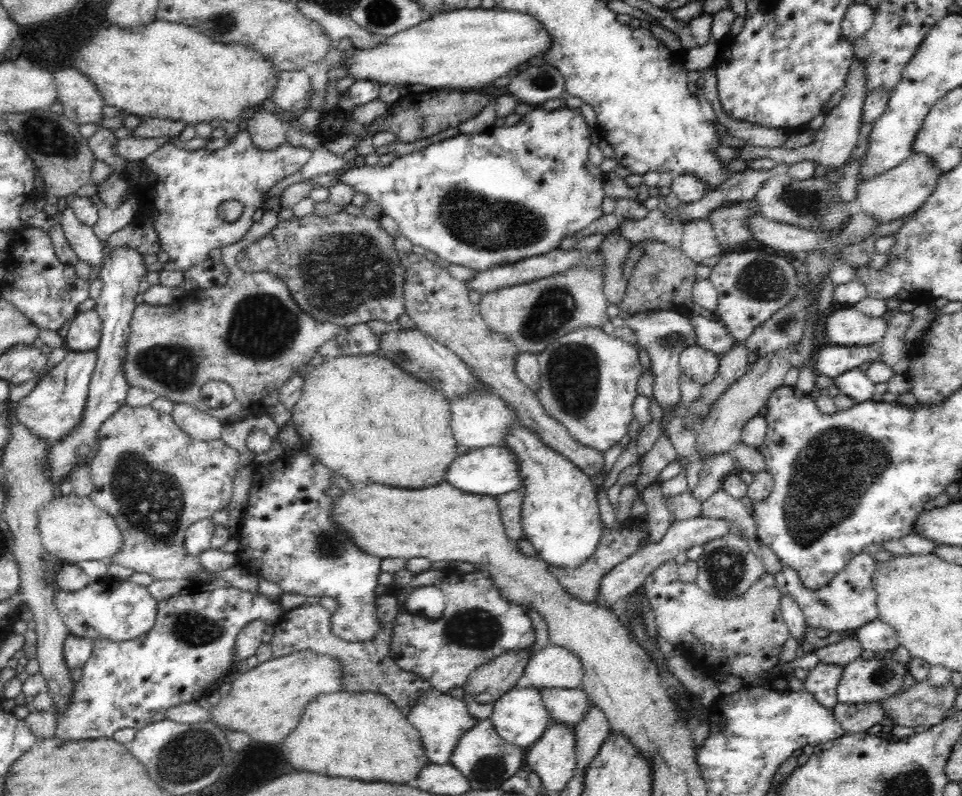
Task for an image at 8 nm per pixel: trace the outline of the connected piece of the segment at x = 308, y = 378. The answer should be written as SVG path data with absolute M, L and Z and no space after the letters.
M373 354L339 356L325 361L304 376L302 394L291 419L300 435L300 448L320 459L352 484L388 484L402 488L424 488L444 482L446 470L458 456L451 427L451 402L430 384L420 382L394 361Z

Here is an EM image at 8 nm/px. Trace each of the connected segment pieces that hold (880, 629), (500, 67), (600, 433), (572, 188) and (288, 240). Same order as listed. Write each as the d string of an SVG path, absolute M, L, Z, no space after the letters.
M879 619L864 624L855 632L864 651L870 650L876 654L883 654L888 650L894 651L899 646L896 631Z
M466 8L454 9L430 17L386 37L386 44L374 48L349 50L342 65L350 68L348 77L376 81L380 86L399 86L404 98L408 86L423 84L435 89L475 90L490 86L496 78L513 74L520 64L542 57L552 46L552 37L540 21L518 11Z
M582 326L558 338L542 352L537 353L540 365L541 389L536 392L550 417L560 421L580 444L601 453L622 440L634 413L632 403L640 395L636 391L642 374L636 345L625 343L614 334L607 334L601 327Z
M563 105L557 110L547 112L540 106L536 106L536 110L530 110L515 126L493 127L489 131L473 136L460 134L436 142L436 144L430 144L424 150L418 150L418 152L412 152L412 154L404 156L400 155L388 166L376 164L375 166L366 165L362 168L352 168L352 170L348 170L340 176L338 183L354 188L356 193L364 192L364 194L368 194L369 200L374 200L376 204L380 205L380 208L383 208L384 215L390 216L397 222L397 232L409 239L412 245L422 246L426 251L429 250L437 254L442 260L446 260L450 264L460 264L460 266L482 272L482 270L488 270L493 266L505 265L540 254L547 254L549 251L556 249L562 240L590 226L594 220L598 220L604 214L601 209L602 200L606 197L604 189L602 189L604 173L601 172L599 167L593 166L588 159L588 151L592 145L590 140L592 131L593 129L588 126L579 109L569 109Z
M344 211L327 217L310 216L279 220L278 224L257 242L251 243L238 256L238 266L246 272L266 271L278 275L289 288L296 304L315 320L352 326L384 320L392 322L405 312L404 278L406 271L395 250L395 239L382 228L379 220L366 215L346 214Z

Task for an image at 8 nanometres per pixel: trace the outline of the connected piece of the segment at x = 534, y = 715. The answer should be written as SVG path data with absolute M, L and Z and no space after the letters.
M514 687L506 691L493 706L490 721L498 734L510 744L526 750L544 734L549 723L546 705L540 695L540 689L534 687Z

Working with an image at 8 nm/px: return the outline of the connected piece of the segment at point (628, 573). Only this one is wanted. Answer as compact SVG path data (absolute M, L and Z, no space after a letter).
M698 517L682 521L676 521L670 524L663 539L657 543L649 543L644 548L633 552L626 560L619 562L612 570L609 570L600 583L600 592L598 592L598 601L606 609L612 609L616 601L627 598L638 588L642 587L646 578L652 574L661 564L667 560L674 559L678 554L685 552L693 546L703 547L706 542L714 538L720 538L725 534L735 531L732 523L726 519Z

